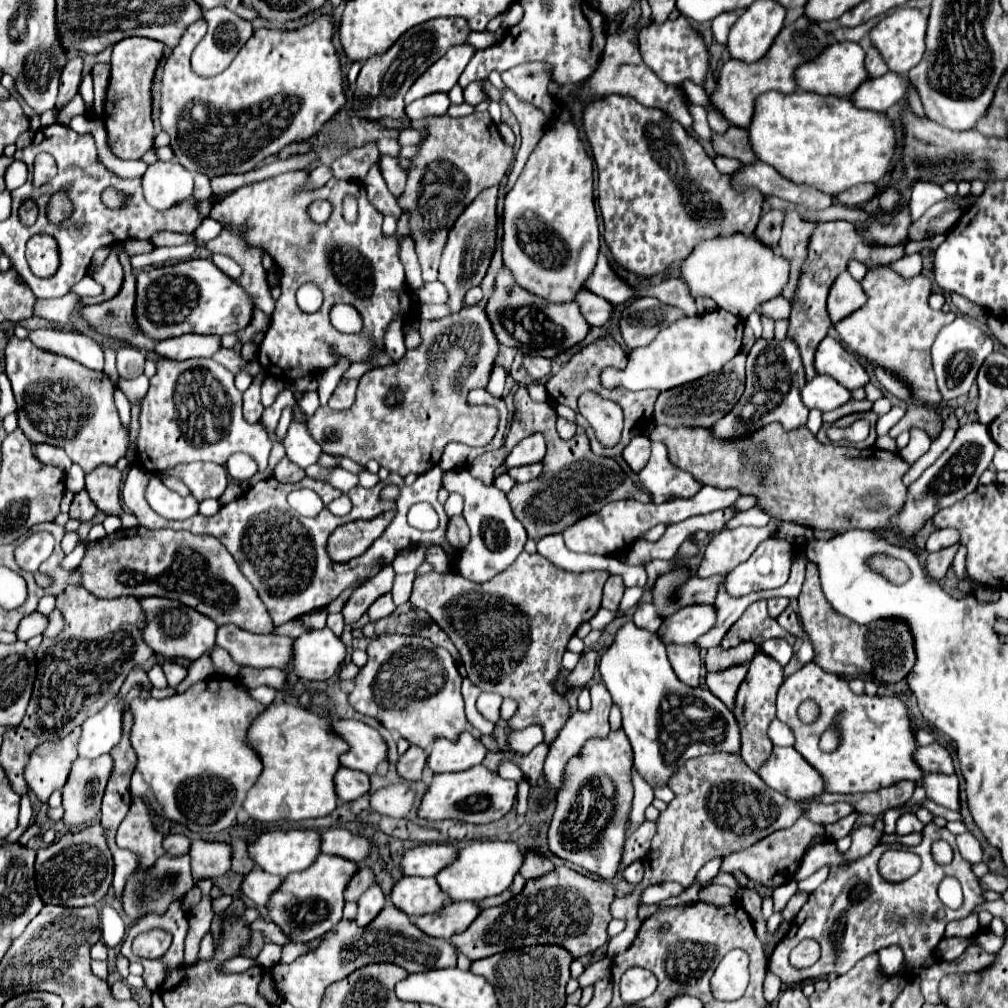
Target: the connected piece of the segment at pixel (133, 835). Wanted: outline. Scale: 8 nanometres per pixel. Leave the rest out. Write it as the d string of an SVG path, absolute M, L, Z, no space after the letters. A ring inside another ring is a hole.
M135 798L127 818L121 822L117 830L117 844L139 854L141 864L137 870L145 870L153 866L159 856L165 854L161 842L163 836L153 828L149 808L141 798Z

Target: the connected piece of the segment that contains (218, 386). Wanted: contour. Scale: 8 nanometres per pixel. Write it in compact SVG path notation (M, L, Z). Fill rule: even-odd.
M191 358L183 362L159 360L151 388L141 402L137 462L147 472L161 474L177 464L215 462L225 464L235 452L251 454L259 470L267 468L271 440L263 426L249 424L241 414L241 392L233 384L233 374L211 358Z

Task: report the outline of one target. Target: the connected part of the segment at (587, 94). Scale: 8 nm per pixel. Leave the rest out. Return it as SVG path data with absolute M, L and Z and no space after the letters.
M629 28L627 32L617 32L617 34L609 34L607 36L607 46L603 52L603 60L599 64L599 68L593 72L593 76L587 80L587 86L579 92L581 100L589 100L589 98L603 98L609 94L625 94L635 98L639 104L647 106L647 108L659 108L663 112L667 112L667 116L671 116L673 120L677 120L683 128L691 128L693 120L687 112L685 106L685 94L681 92L679 86L671 86L661 82L651 68L647 68L647 64L643 62L639 48L637 48L637 40L635 40L635 30Z

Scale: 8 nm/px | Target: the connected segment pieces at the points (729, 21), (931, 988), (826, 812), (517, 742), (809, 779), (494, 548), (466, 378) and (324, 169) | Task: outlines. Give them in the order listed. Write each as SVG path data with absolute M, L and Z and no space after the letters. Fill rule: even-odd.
M725 12L725 14L719 14L711 24L713 24L713 36L719 44L727 44L727 34L731 30L731 26L735 24L737 20L737 14L735 12Z
M927 824L923 830L923 842L915 848L909 848L917 856L921 856L923 864L921 870L911 876L905 882L889 884L879 876L877 862L879 856L887 848L903 848L901 844L879 844L871 854L857 858L853 862L845 862L843 852L837 850L835 842L819 844L809 850L803 857L799 869L793 877L797 882L805 880L815 873L815 870L829 866L829 876L817 888L799 914L795 916L793 932L789 932L773 950L767 968L775 972L783 984L799 984L803 980L819 978L823 974L845 974L849 972L857 960L865 958L871 952L879 952L885 946L897 944L903 948L903 954L907 956L907 962L911 964L909 972L921 978L921 992L925 996L925 1002L931 1004L943 1004L939 996L939 980L945 974L969 974L969 972L981 972L987 966L995 962L995 954L987 954L977 946L971 946L965 950L965 954L953 962L943 962L935 954L939 942L943 939L944 927L949 920L965 918L973 912L976 905L983 902L979 888L979 880L971 870L971 864L959 856L955 836L947 828L939 828L935 824ZM937 840L945 840L953 848L953 860L951 864L937 864L931 856L931 844ZM945 876L953 876L963 886L963 906L959 910L949 910L943 906L943 902L937 896L937 886ZM803 938L813 938L821 944L821 958L809 966L809 968L795 968L789 962L789 952L799 944Z
M813 802L813 804L807 804L805 808L805 816L815 824L831 824L831 822L837 822L839 818L845 818L851 812L855 812L855 808L851 808L851 804L847 802L837 802L831 806Z
M529 726L525 730L511 732L507 738L509 750L513 750L517 754L529 754L541 742L543 742L543 732L539 726Z
M773 748L757 774L769 788L793 800L805 800L823 792L821 774L795 748Z
M467 468L461 470L449 470L443 472L443 488L449 494L461 494L463 496L463 518L467 520L471 528L471 542L461 552L461 564L459 574L465 576L471 582L487 582L497 572L503 572L507 566L513 564L513 560L523 552L523 544L527 540L523 524L513 516L509 500L503 492L499 492L493 484L487 486L481 480L475 480Z
M481 306L463 308L441 320L423 320L421 344L409 350L403 360L393 366L377 368L367 372L357 390L355 404L345 412L335 412L329 406L319 406L313 416L307 416L307 430L321 444L323 452L331 456L347 456L357 464L365 465L369 460L377 460L379 466L407 474L423 474L439 464L443 448L447 442L463 442L467 446L485 446L497 432L497 410L491 406L469 406L467 394L473 388L485 388L491 376L491 364L495 364L499 344Z
M319 166L319 168L315 168L315 170L311 172L311 176L307 178L307 190L315 190L315 188L323 186L331 176L333 176L333 172L331 172L329 166Z

